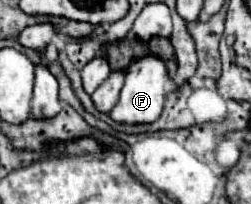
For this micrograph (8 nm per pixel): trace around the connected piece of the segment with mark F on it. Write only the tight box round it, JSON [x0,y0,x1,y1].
[110,53,168,123]

